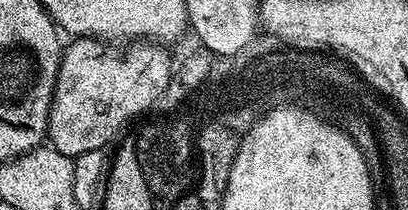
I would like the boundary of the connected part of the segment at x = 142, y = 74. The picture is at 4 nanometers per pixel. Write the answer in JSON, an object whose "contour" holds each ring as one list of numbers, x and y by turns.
{"contour":[[79,37,69,43,71,45,67,44,62,51,46,131,52,148,73,159,84,151,106,149,109,141,133,117,138,117,141,113,149,114,153,110,150,101,161,93,166,84,166,71,171,65,171,58,166,57,162,50,165,48,158,43,130,43,119,47,114,43,96,41,93,37]]}

